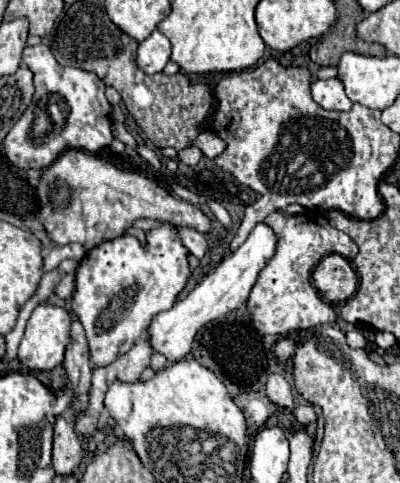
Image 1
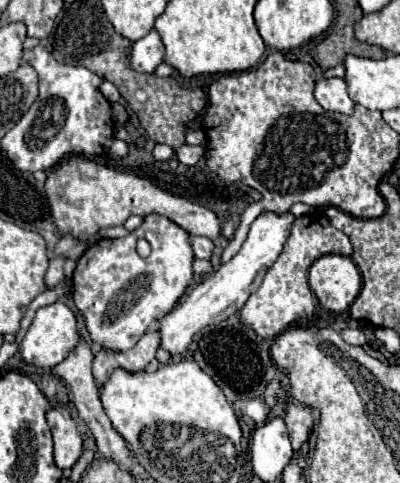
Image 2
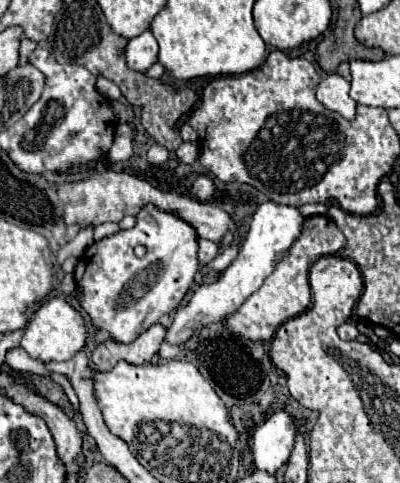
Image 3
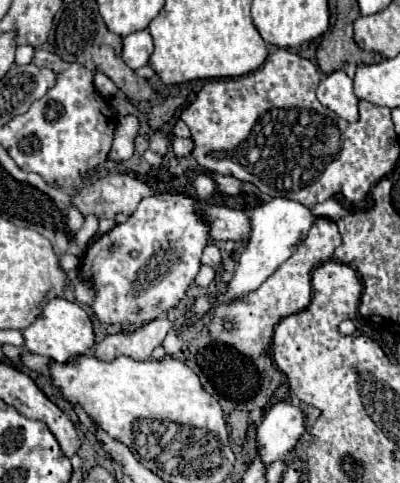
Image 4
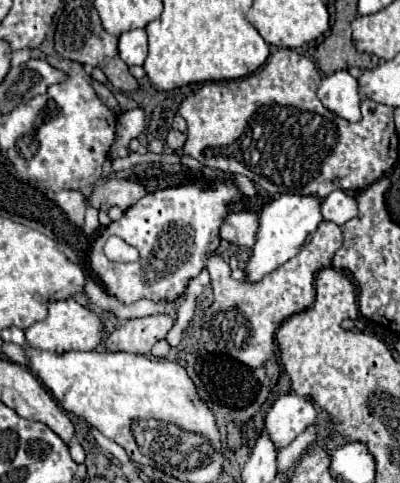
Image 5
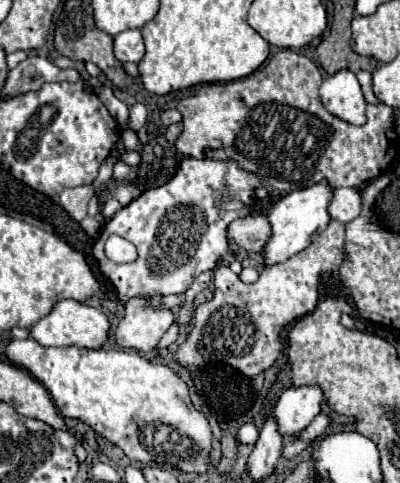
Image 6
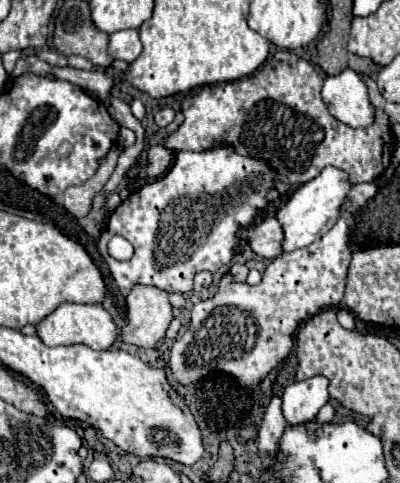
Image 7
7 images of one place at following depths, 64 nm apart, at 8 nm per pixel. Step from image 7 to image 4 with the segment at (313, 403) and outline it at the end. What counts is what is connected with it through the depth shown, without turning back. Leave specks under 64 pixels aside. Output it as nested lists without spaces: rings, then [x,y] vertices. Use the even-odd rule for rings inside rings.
[[[278,402],[256,430],[258,454],[266,466],[284,458],[304,432],[304,412],[292,402]]]

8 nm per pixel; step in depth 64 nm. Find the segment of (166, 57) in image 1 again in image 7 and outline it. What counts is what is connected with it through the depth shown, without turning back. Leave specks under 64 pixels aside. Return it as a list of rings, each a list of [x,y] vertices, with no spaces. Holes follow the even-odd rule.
[[[130,28],[130,30],[120,30],[120,32],[110,34],[108,52],[116,60],[124,60],[124,62],[136,60],[140,56],[140,52],[142,52],[138,30]]]

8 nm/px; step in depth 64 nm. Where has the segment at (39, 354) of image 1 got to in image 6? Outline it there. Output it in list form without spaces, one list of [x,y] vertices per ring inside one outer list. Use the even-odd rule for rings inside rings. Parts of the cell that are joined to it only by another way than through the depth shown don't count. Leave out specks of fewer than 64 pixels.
[[[62,300],[54,304],[52,312],[44,316],[38,324],[30,328],[30,338],[36,340],[40,346],[52,346],[52,348],[66,348],[66,346],[78,346],[78,348],[92,348],[98,350],[106,338],[108,338],[110,322],[106,314],[100,308],[80,304],[76,300]]]

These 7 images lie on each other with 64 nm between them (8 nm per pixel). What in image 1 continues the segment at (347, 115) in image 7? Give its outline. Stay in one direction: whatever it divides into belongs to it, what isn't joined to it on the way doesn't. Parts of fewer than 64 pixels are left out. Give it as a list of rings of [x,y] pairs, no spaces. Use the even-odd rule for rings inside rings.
[[[338,78],[316,80],[316,82],[312,82],[310,90],[312,90],[314,102],[326,110],[350,110],[350,106],[352,106],[352,102],[344,94],[342,82]]]

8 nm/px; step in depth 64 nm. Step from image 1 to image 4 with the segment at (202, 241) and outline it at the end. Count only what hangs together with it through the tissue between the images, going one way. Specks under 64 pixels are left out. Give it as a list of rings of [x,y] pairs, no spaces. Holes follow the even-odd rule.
[[[208,242],[206,248],[204,248],[204,254],[202,254],[202,264],[210,264],[216,268],[216,272],[220,270],[220,250],[216,244]]]

